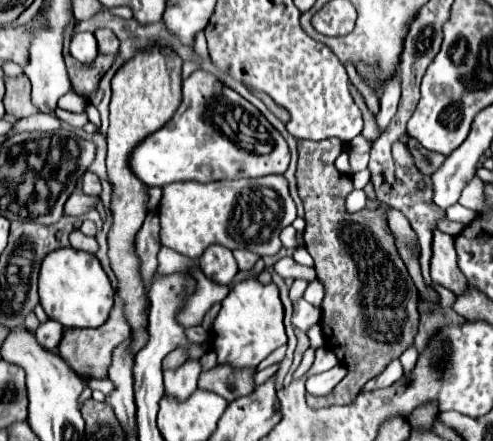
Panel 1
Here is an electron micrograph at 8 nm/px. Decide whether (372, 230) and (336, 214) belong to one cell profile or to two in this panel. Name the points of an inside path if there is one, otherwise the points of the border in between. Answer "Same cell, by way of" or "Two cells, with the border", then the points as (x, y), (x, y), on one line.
Same cell, by way of (354, 227)

